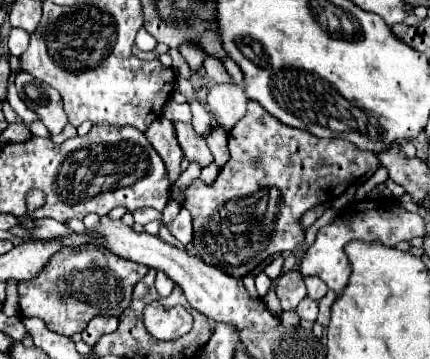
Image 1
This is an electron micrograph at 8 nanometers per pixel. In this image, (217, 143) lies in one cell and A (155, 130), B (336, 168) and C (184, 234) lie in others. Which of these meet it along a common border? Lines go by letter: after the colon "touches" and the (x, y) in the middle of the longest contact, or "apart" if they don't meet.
A: apart
B: touches (228, 151)
C: apart

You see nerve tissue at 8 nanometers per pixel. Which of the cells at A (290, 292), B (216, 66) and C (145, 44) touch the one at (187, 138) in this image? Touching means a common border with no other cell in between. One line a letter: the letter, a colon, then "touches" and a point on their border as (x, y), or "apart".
A: apart
B: apart
C: apart

